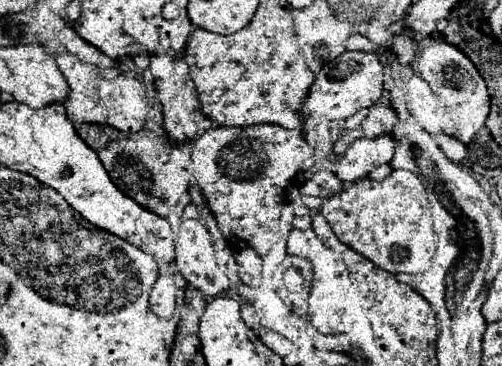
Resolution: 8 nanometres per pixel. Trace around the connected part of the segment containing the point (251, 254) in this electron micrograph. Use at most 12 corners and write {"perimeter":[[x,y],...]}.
{"perimeter":[[253,249],[235,255],[239,279],[253,285],[261,279],[261,257]]}

